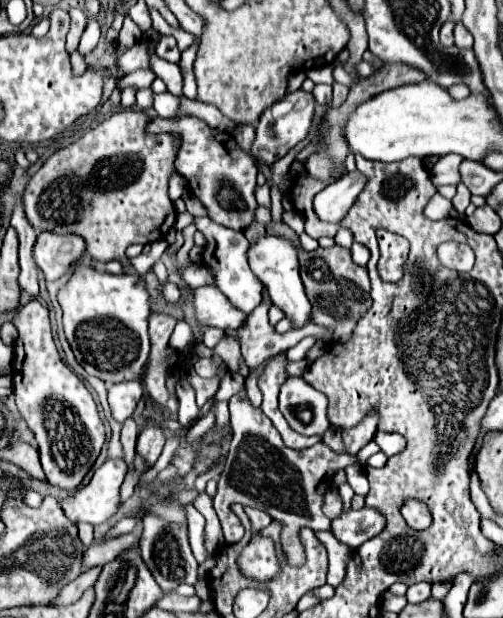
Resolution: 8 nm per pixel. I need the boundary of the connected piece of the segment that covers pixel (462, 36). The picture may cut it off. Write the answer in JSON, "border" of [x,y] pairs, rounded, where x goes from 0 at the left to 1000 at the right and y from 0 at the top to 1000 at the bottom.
{"border":[[[905,37],[905,70],[909,76],[940,76],[940,57],[932,57],[932,50],[924,50],[920,37]]]}

